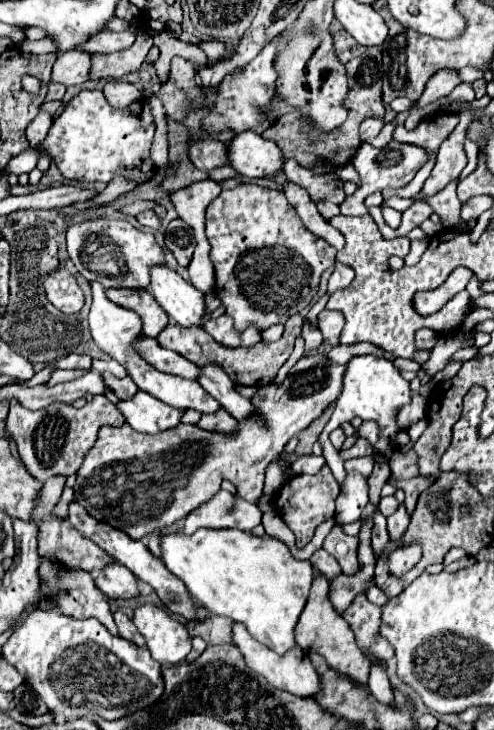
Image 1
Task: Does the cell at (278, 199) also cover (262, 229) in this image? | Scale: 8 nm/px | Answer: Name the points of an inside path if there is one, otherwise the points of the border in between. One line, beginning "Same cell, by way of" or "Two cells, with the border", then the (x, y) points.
Same cell, by way of (272, 224)

